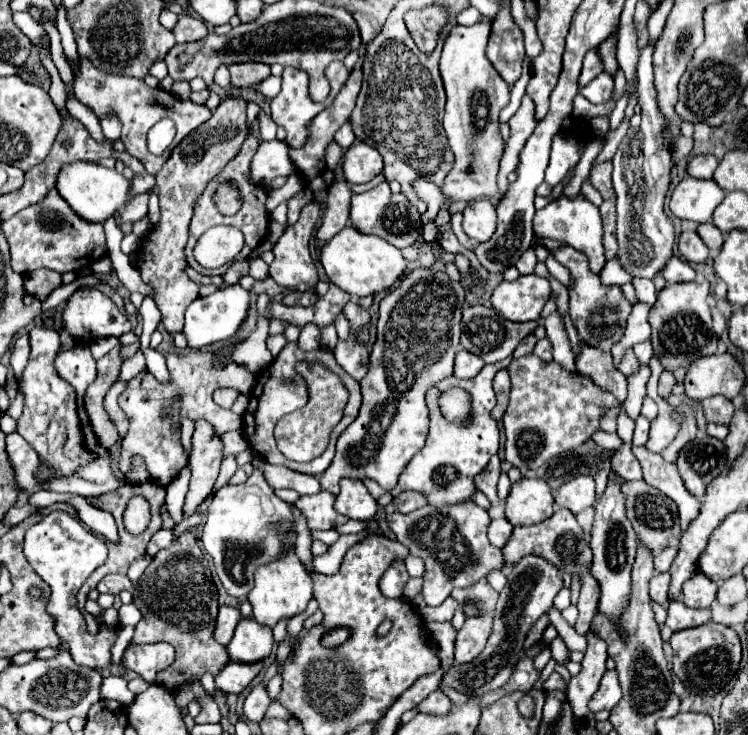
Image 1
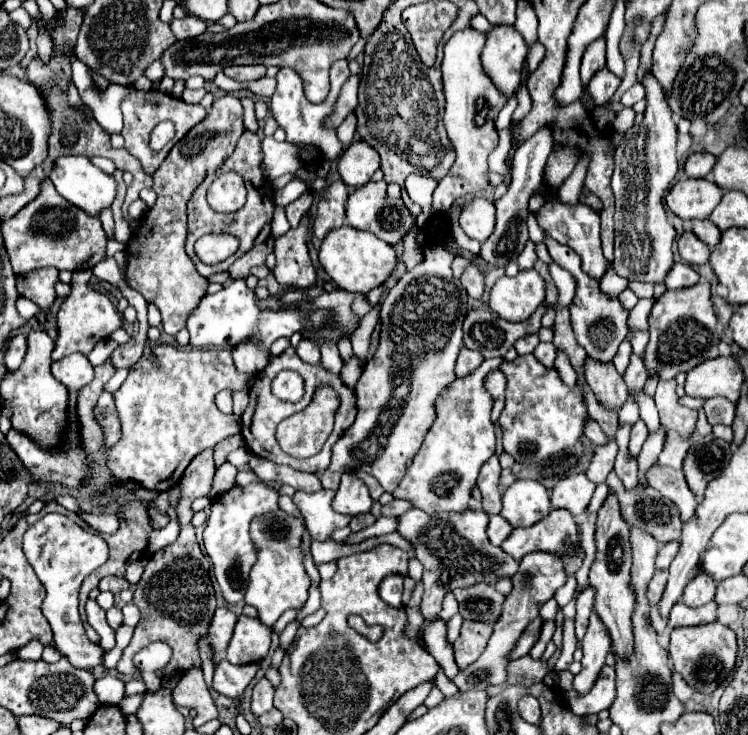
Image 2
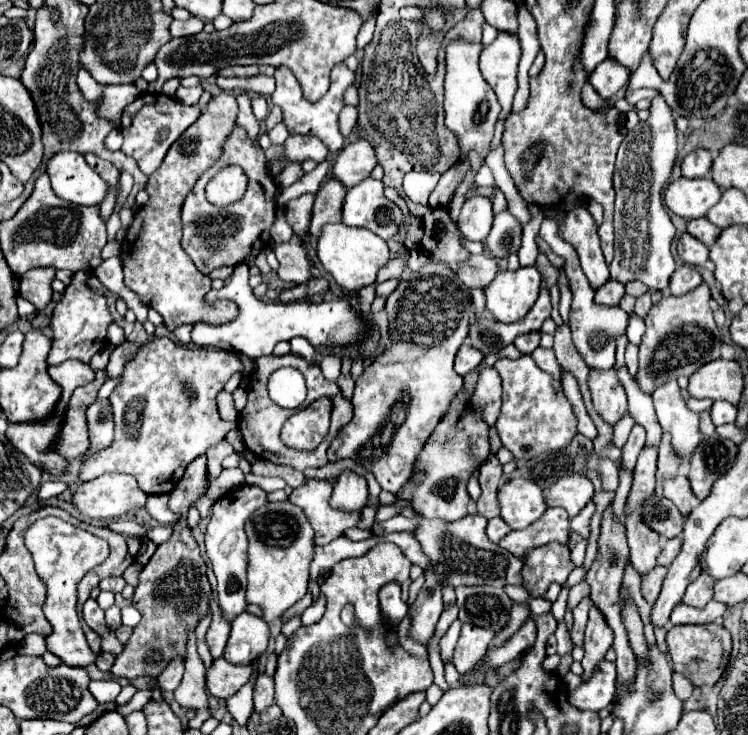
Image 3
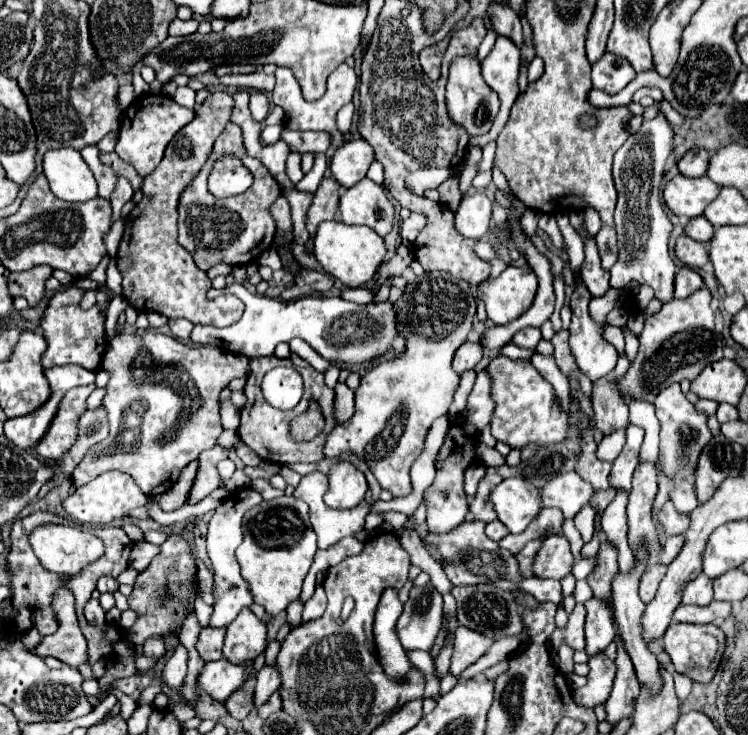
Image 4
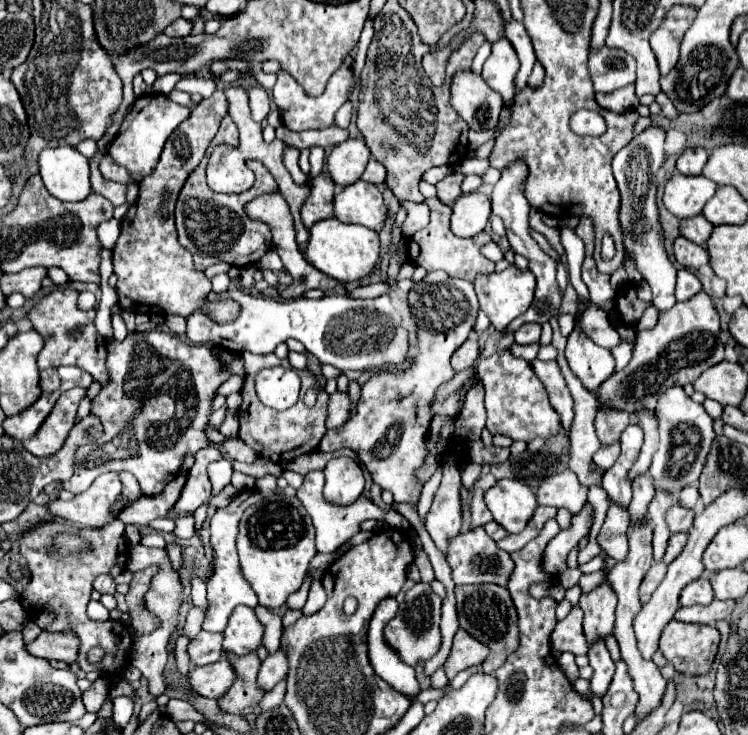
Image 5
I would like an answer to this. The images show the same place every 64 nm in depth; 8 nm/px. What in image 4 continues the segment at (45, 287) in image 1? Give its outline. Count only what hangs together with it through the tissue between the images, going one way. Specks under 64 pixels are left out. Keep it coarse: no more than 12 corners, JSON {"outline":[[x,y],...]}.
{"outline":[[40,266],[10,274],[16,294],[36,306],[52,268]]}

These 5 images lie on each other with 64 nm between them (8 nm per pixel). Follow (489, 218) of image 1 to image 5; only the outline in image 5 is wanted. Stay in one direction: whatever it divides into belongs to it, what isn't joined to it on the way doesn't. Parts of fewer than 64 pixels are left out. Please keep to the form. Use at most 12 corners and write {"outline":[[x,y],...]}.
{"outline":[[480,192],[454,202],[450,226],[470,238],[486,228],[490,200]]}

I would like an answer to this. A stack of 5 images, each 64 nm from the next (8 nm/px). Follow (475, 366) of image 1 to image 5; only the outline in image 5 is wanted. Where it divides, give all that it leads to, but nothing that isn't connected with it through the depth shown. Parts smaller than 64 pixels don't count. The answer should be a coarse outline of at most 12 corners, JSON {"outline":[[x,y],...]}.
{"outline":[[466,340],[452,356],[456,372],[478,358],[478,342]]}

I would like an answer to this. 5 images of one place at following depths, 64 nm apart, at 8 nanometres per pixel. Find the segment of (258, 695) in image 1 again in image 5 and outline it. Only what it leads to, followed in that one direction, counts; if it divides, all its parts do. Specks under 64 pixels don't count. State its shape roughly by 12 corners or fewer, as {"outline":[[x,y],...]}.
{"outline":[[284,650],[270,654],[262,662],[258,684],[270,690],[288,672]]}

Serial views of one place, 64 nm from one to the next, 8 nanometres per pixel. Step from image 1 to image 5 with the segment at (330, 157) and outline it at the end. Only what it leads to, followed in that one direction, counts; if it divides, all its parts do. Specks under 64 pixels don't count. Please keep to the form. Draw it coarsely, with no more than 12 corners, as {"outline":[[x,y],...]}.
{"outline":[[350,68],[332,74],[324,94],[308,96],[278,72],[272,98],[288,130],[328,128],[348,100]]}

